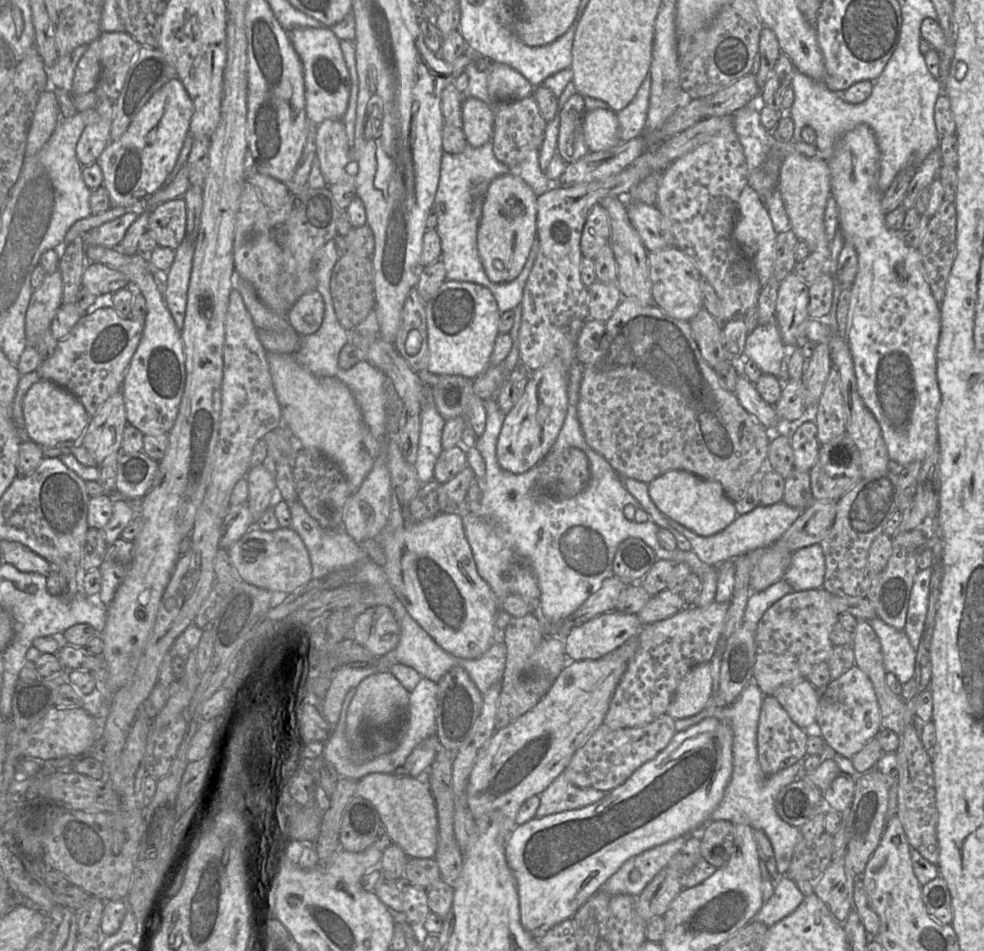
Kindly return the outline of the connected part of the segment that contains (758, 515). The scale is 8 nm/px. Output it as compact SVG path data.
M784 501L773 505L759 504L752 511L739 515L724 530L710 536L700 536L673 519L667 518L668 523L684 535L691 544L692 551L706 564L718 566L734 560L739 555L749 553L755 549L764 548L779 540L789 527L802 514L802 510L788 506Z

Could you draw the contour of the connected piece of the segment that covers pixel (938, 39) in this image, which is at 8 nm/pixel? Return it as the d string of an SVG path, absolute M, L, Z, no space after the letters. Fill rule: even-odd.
M931 18L923 20L920 27L920 33L921 37L926 40L940 55L938 79L942 84L944 84L950 73L954 56L954 45L951 45L947 41L939 22Z

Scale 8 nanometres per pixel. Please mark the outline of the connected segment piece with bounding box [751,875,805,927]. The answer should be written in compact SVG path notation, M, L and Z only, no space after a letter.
M786 875L773 880L773 886L773 895L763 903L751 921L770 927L794 912L805 898L796 883Z

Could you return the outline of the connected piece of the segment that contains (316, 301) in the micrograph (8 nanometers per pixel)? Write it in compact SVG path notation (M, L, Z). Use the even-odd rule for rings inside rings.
M315 289L301 296L288 311L290 326L300 335L315 333L321 326L325 313L322 295Z

